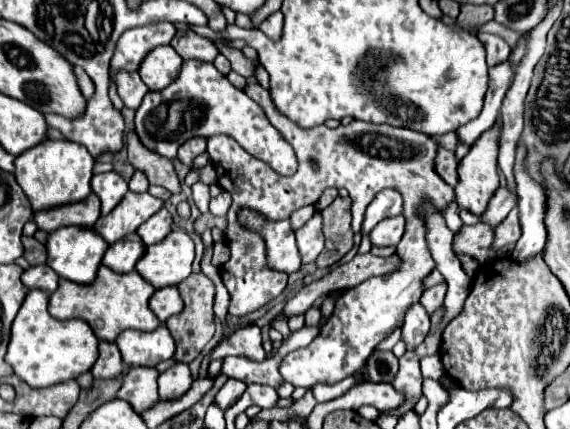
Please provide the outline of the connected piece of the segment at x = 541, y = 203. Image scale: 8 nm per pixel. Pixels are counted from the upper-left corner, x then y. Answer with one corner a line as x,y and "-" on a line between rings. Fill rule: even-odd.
518,144
518,156
514,166
516,186
518,186
518,210
520,210
520,224
522,236
516,242
512,252
514,260
524,260
536,252
542,252
546,246
546,226
544,226
544,208
546,208
546,192
542,184
534,182
522,168
524,148

